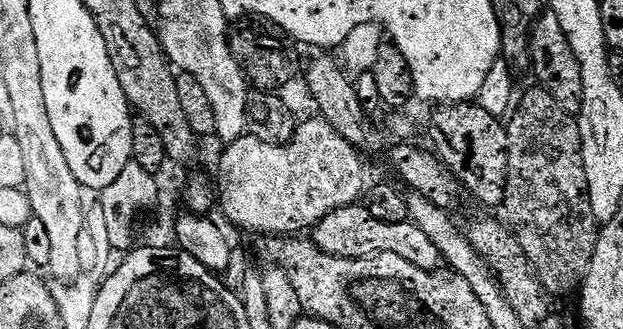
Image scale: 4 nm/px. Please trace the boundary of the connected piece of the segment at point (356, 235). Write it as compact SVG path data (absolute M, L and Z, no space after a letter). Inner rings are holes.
M359 203L336 209L322 218L315 226L314 242L326 254L338 258L365 260L368 256L377 256L383 252L398 254L398 258L406 258L406 262L427 272L437 271L442 264L438 246L434 246L434 242L430 242L430 238L426 238L426 234L422 234L416 224L378 222L378 218L372 217Z

